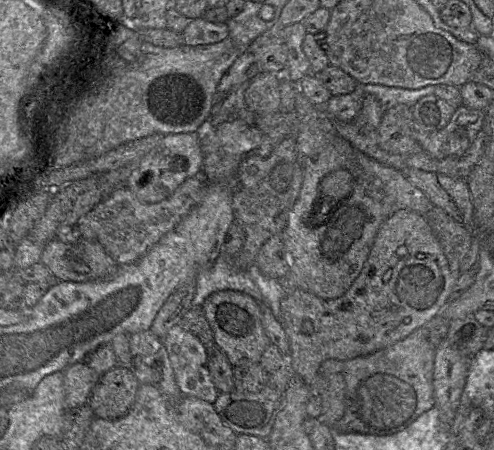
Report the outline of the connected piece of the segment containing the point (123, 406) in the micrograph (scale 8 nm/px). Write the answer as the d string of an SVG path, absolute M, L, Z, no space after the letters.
M117 365L101 375L87 404L96 418L120 419L133 406L139 385L140 382L129 368Z

